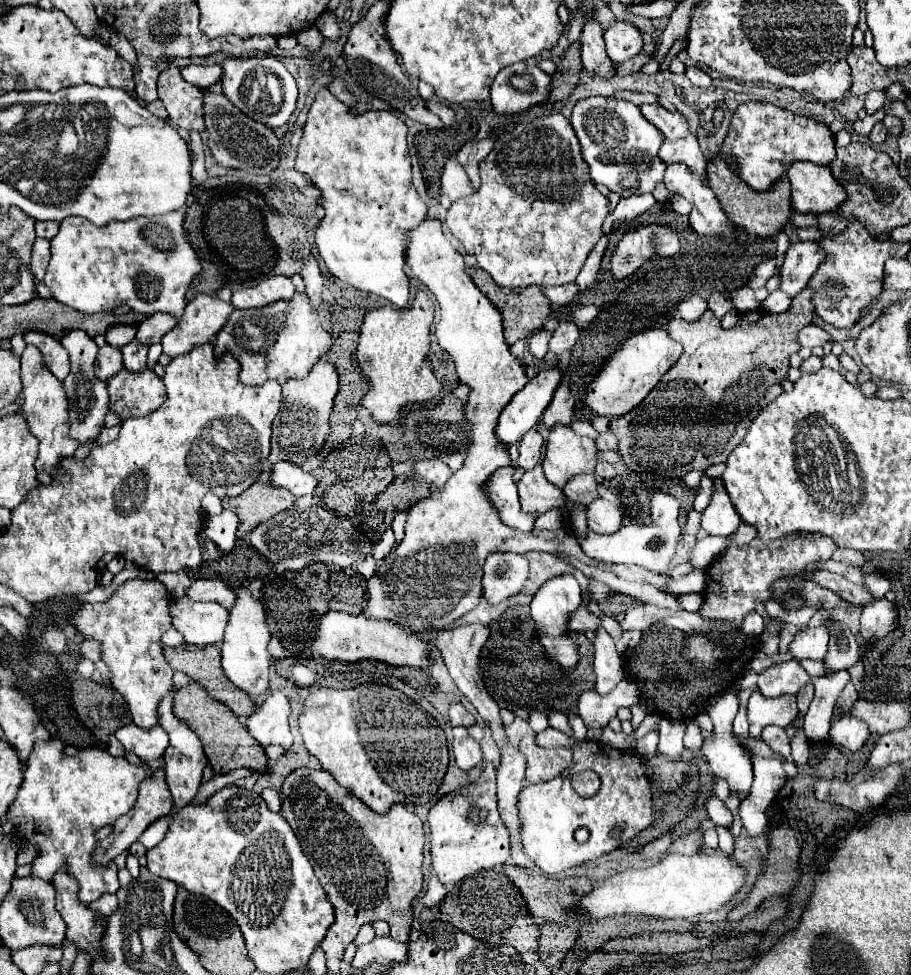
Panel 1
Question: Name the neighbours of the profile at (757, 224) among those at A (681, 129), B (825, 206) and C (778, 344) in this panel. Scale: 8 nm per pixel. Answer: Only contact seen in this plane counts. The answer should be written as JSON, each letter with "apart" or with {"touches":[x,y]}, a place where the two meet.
{"A":{"touches":[706,167]},"B":{"touches":[790,192]},"C":"apart"}

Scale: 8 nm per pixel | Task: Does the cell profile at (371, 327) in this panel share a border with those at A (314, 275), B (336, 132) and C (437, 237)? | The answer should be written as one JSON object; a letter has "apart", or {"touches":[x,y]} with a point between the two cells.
{"A":"apart","B":{"touches":[396,306]},"C":{"touches":[435,304]}}

